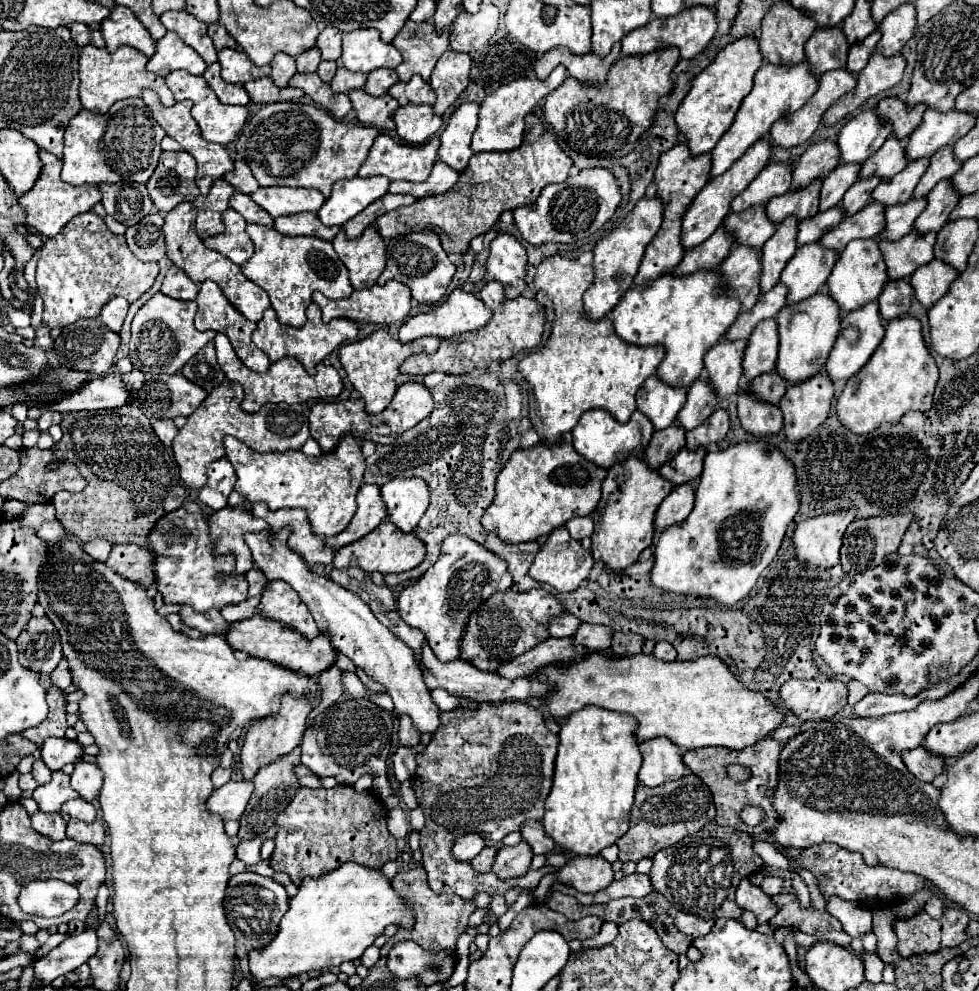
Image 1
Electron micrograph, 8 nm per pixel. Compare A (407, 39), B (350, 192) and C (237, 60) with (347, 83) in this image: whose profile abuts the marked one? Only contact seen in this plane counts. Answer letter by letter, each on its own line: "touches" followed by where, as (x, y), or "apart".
A: apart
B: apart
C: apart

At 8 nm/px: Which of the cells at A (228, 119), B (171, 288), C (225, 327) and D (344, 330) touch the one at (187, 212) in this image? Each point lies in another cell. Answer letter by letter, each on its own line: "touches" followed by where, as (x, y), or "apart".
A: apart
B: touches (186, 274)
C: touches (228, 299)
D: touches (262, 315)

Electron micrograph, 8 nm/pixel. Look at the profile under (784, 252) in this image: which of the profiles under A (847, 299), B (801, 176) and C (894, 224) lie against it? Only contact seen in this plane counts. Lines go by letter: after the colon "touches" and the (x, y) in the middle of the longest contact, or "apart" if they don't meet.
A: apart
B: apart
C: apart

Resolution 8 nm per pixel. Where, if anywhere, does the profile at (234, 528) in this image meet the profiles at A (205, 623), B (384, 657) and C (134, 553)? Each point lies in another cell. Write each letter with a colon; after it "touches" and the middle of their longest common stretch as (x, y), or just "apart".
A: apart
B: touches (249, 547)
C: apart

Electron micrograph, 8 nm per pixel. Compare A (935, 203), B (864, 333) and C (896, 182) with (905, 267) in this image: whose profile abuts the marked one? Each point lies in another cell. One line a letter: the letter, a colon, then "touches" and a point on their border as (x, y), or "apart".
A: touches (924, 233)
B: apart
C: apart

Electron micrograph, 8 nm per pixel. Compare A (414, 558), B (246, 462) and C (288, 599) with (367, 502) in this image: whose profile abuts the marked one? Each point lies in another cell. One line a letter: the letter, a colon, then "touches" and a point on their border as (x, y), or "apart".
A: touches (361, 537)
B: touches (351, 517)
C: apart

